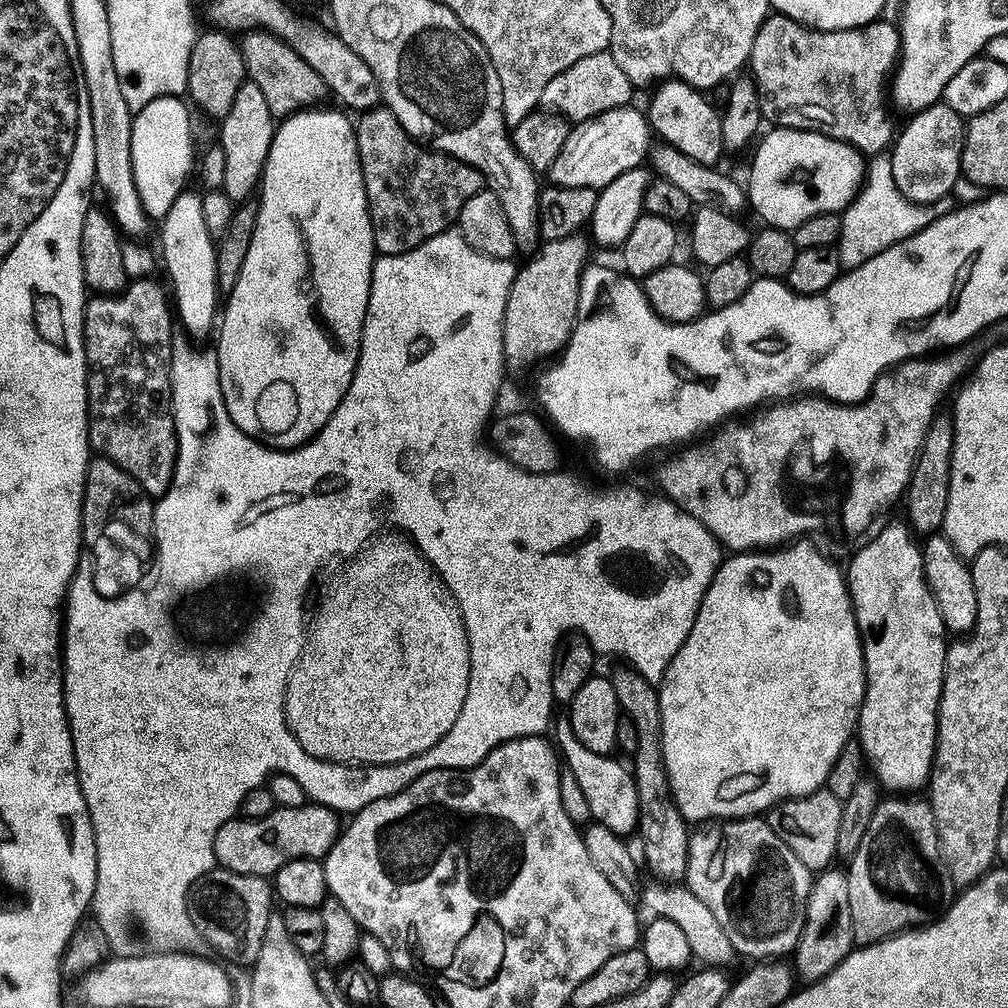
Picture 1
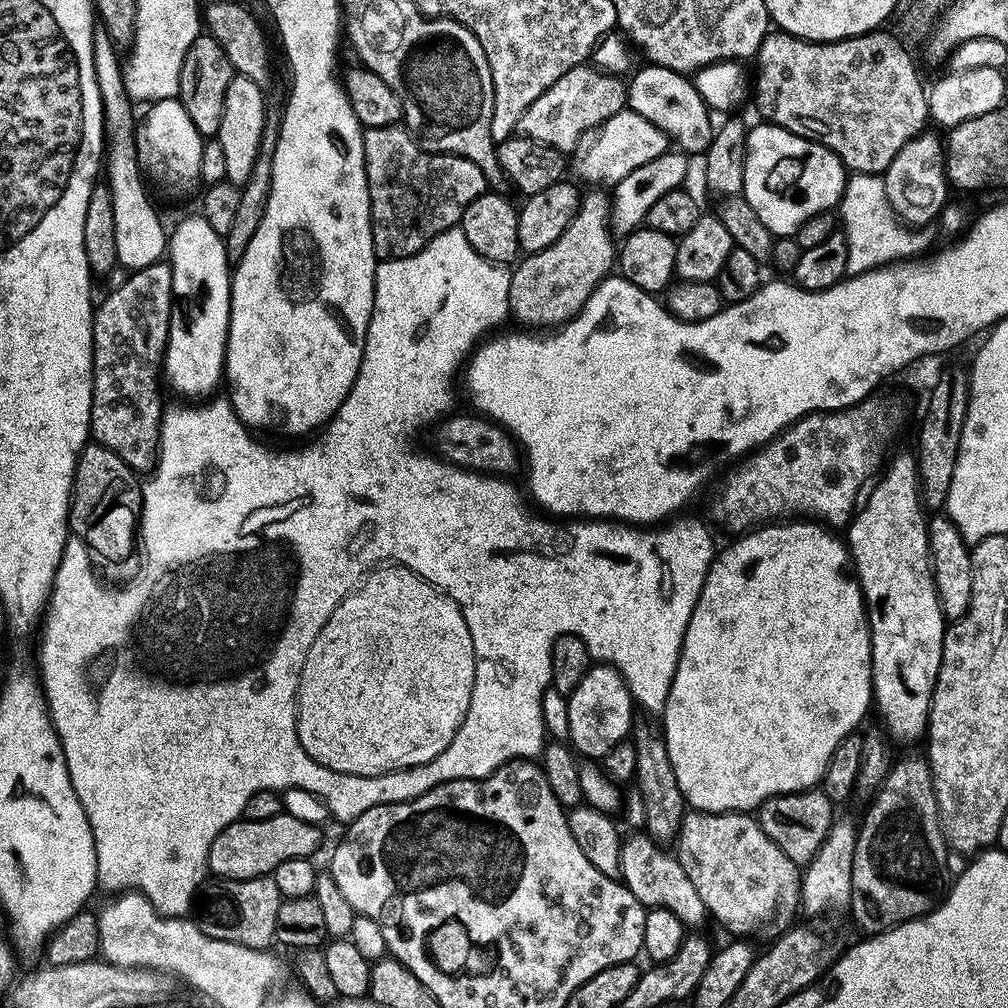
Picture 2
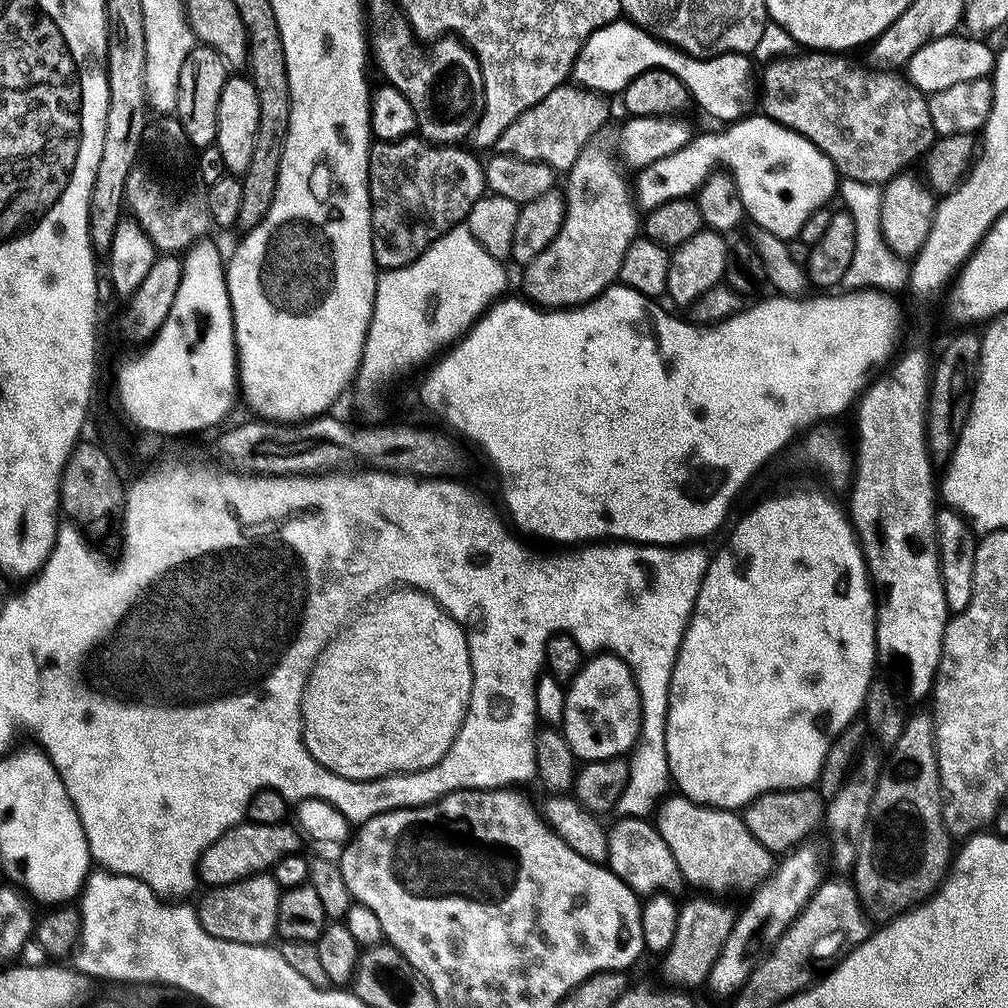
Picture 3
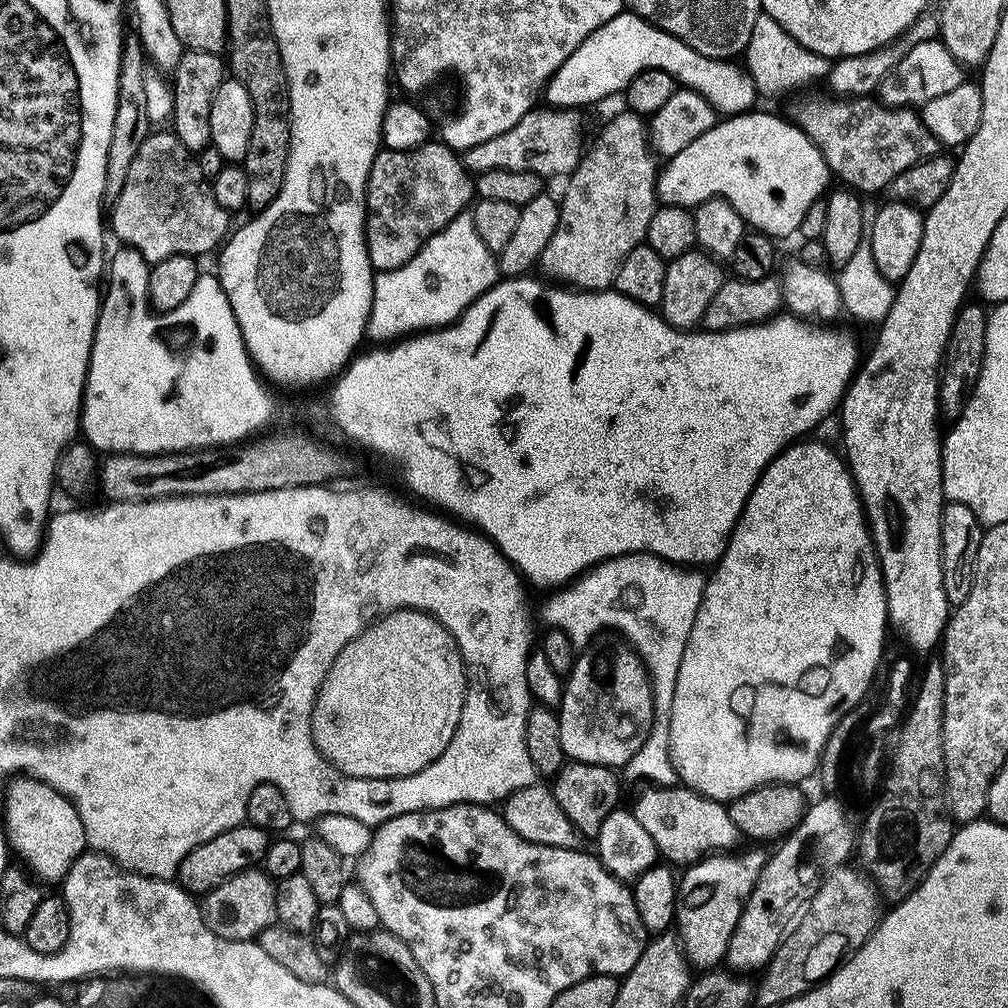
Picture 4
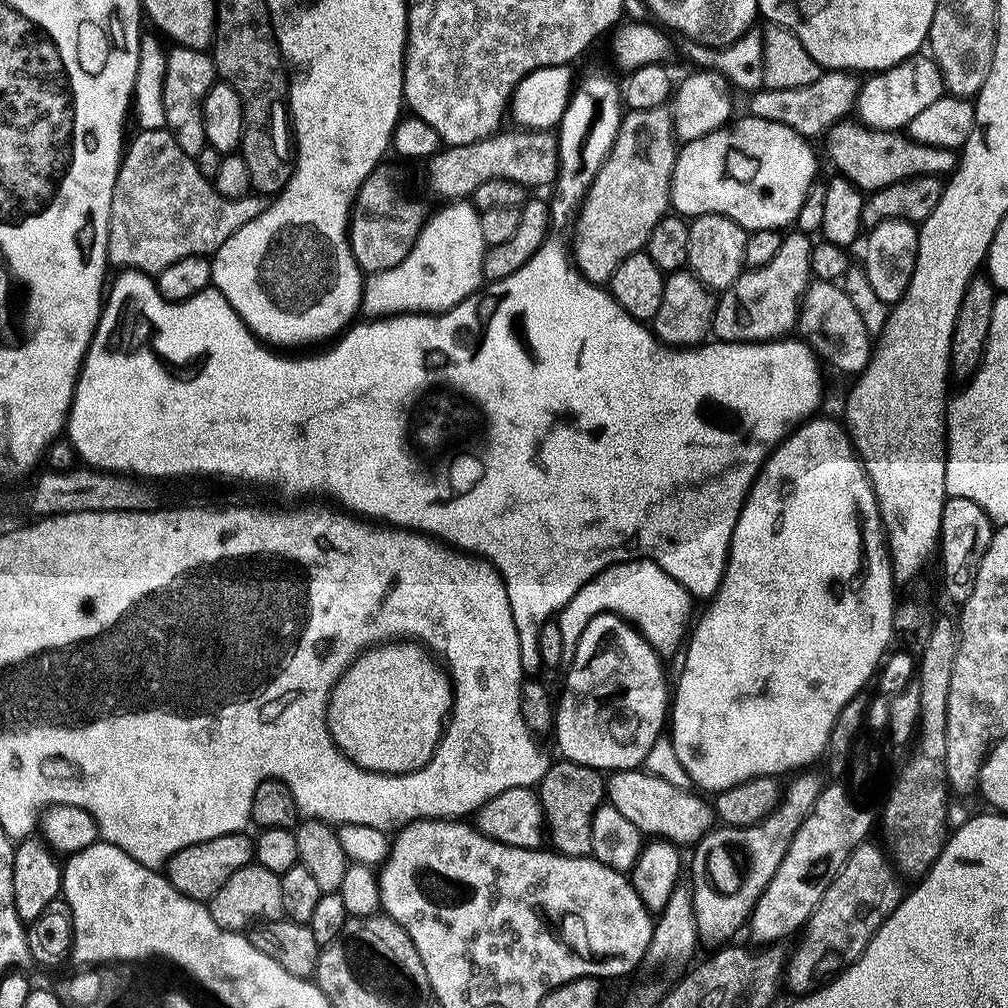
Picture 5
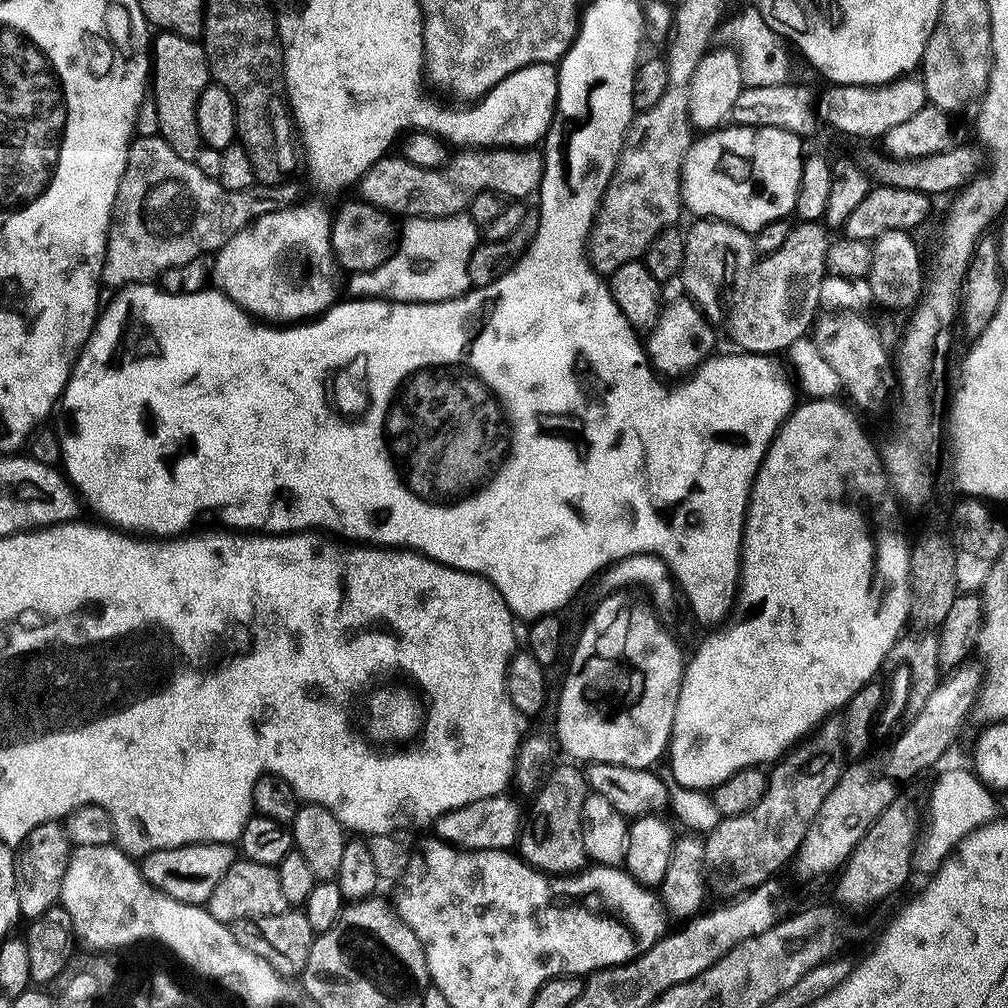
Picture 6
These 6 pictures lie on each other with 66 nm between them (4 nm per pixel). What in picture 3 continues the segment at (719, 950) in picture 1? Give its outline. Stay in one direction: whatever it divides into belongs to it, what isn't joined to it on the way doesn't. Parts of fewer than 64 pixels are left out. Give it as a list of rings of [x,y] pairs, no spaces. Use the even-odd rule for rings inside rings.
[[[630,818],[617,819],[616,825],[611,825],[608,834],[607,867],[630,890],[641,898],[651,898],[657,894],[676,894],[680,887],[685,887],[686,881],[678,870],[678,862],[674,862],[674,854],[670,854],[670,846],[662,838],[655,823],[651,819]]]

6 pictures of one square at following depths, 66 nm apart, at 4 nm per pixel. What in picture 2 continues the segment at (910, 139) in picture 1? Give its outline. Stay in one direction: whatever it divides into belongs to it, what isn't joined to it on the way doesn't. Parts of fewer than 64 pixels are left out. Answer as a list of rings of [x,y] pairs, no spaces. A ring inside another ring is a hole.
[[[925,132],[908,143],[888,167],[883,176],[886,194],[901,223],[912,228],[926,228],[943,215],[949,203],[948,192],[950,193],[945,156],[945,141],[931,132]]]

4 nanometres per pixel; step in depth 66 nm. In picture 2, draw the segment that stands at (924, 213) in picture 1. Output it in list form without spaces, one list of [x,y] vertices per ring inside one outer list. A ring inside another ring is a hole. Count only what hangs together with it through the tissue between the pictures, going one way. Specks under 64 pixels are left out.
[[[853,175],[844,188],[844,199],[840,202],[838,216],[842,221],[842,235],[850,250],[849,277],[876,272],[889,264],[898,264],[927,253],[924,251],[928,248],[928,232],[913,230],[901,223],[891,208],[883,176]]]

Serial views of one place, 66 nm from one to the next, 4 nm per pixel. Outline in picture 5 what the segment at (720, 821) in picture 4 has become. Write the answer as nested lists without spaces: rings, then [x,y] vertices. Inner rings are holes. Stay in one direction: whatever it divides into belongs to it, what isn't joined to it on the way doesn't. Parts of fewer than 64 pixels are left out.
[[[647,770],[613,772],[606,781],[607,803],[629,822],[634,822],[645,837],[667,840],[677,846],[695,846],[713,831],[717,823],[713,805],[709,801],[707,804],[703,795],[678,790],[678,786],[654,778]]]

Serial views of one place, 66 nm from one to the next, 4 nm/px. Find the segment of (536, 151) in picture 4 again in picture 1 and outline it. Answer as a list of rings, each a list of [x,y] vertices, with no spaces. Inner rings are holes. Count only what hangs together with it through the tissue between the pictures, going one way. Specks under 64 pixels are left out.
[[[611,51],[594,54],[593,57],[582,58],[574,66],[554,78],[550,86],[546,86],[546,94],[542,94],[542,105],[549,113],[555,114],[575,126],[598,118],[610,110],[629,107],[633,103],[634,85],[626,78],[622,66],[612,56]]]

